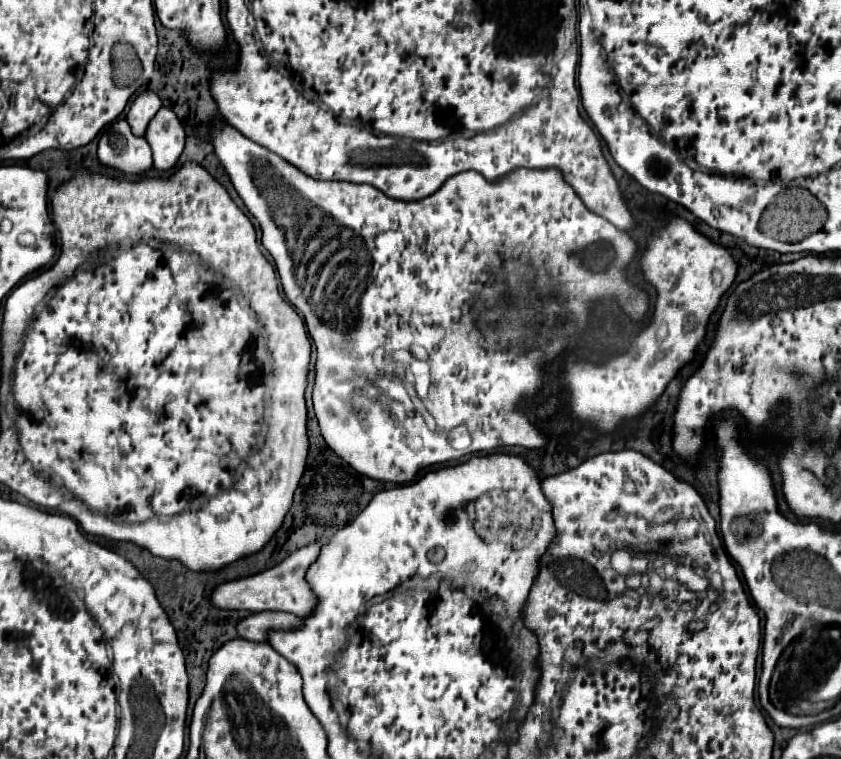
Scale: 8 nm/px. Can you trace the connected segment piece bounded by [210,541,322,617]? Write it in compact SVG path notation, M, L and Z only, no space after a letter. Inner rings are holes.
M320 541L318 543L310 543L294 553L290 553L282 563L262 571L262 573L254 573L248 577L240 577L234 581L224 581L220 585L214 587L214 591L210 593L210 603L218 609L244 609L244 611L286 611L286 613L294 613L298 617L306 617L310 613L310 609L314 607L314 595L310 593L308 583L304 581L306 569L310 567L310 563L318 557L320 551Z

